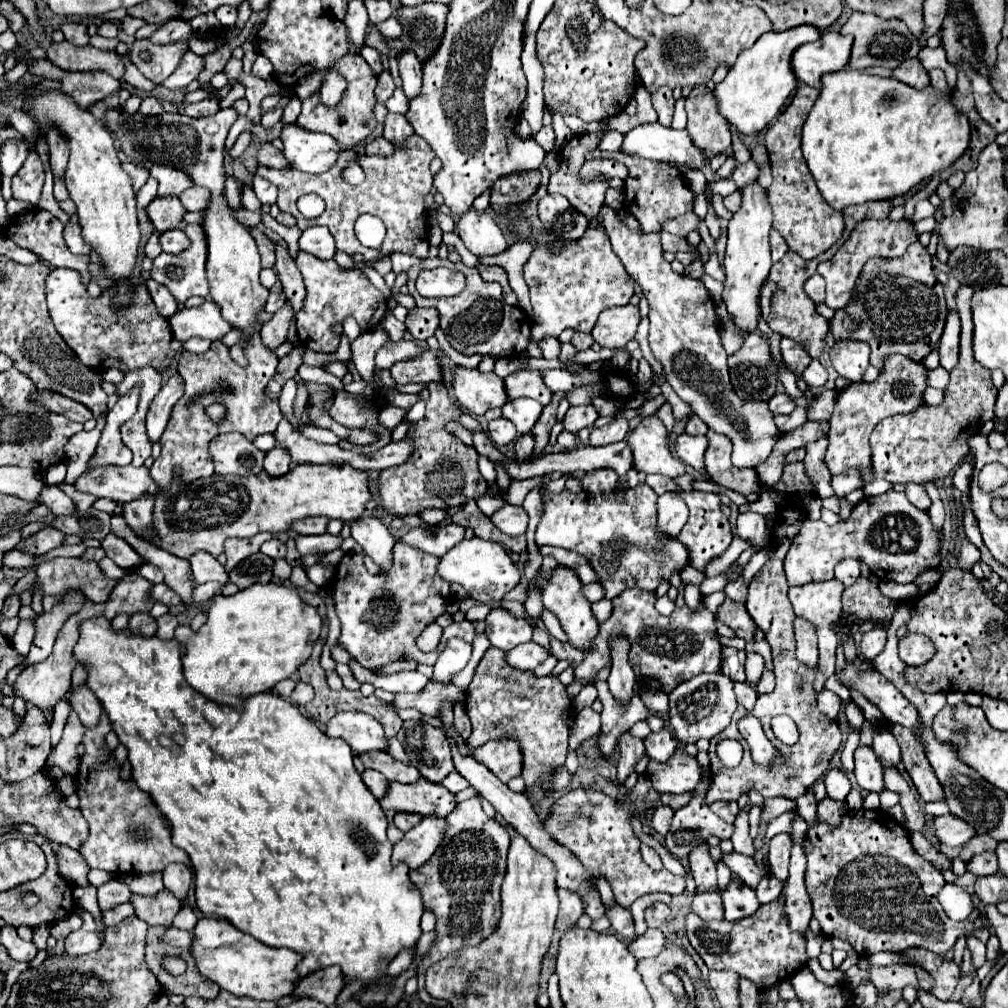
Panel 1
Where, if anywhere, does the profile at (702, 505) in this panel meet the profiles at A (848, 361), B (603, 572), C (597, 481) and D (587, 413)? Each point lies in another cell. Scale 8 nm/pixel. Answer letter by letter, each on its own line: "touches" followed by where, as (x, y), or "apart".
A: apart
B: touches (685, 546)
C: apart
D: apart

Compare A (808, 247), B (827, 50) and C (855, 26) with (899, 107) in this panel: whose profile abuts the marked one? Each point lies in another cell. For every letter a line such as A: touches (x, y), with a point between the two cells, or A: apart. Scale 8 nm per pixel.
A: touches (806, 160)
B: touches (828, 72)
C: touches (854, 69)

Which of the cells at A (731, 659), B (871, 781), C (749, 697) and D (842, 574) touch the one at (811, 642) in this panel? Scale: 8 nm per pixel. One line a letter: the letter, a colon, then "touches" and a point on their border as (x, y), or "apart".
A: apart
B: apart
C: apart
D: apart

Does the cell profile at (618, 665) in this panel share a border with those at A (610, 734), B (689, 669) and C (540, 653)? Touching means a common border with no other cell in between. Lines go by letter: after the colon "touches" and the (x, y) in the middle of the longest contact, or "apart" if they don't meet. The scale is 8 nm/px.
A: touches (616, 699)
B: touches (626, 655)
C: apart

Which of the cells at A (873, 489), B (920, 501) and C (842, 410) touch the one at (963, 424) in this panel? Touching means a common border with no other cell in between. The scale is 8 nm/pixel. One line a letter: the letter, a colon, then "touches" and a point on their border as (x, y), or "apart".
A: touches (882, 479)
B: touches (914, 482)
C: touches (875, 427)

